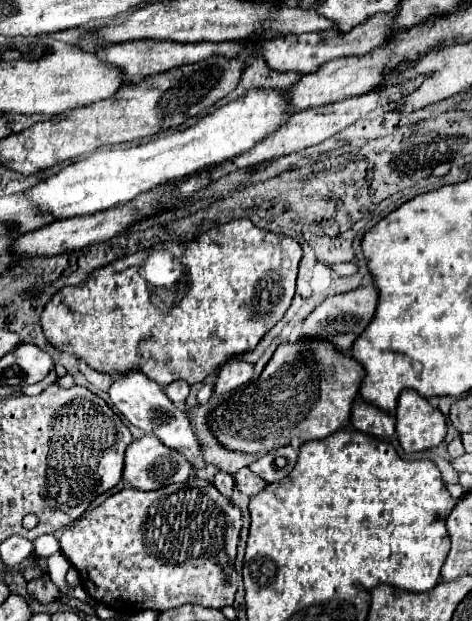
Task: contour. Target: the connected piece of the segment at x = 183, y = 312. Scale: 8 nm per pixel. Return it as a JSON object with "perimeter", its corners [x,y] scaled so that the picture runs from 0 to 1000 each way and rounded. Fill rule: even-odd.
{"perimeter":[[[496,353],[398,388],[386,407],[377,398],[373,414],[390,440],[364,462],[318,462],[309,449],[297,446],[292,436],[309,414],[314,404],[267,411],[225,430],[199,433],[169,459],[127,465],[93,494],[85,520],[114,562],[178,578],[195,594],[233,604],[297,597],[352,623],[377,610],[398,620],[428,617],[441,604],[458,601],[479,575],[534,565],[547,556],[614,494],[640,401],[631,388],[610,378],[551,369],[530,353]]]}

